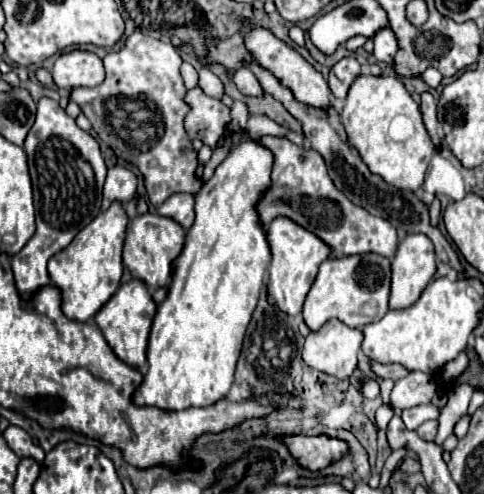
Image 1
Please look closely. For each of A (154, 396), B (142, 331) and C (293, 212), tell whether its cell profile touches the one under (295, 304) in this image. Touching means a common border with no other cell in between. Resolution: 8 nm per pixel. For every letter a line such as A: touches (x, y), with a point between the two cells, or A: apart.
A: touches (270, 252)
B: apart
C: touches (305, 228)

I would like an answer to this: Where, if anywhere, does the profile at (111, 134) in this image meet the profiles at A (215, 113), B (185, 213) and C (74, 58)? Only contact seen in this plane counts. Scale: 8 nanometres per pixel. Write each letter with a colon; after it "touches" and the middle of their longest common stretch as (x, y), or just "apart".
A: touches (186, 115)
B: touches (174, 193)
C: touches (95, 85)

